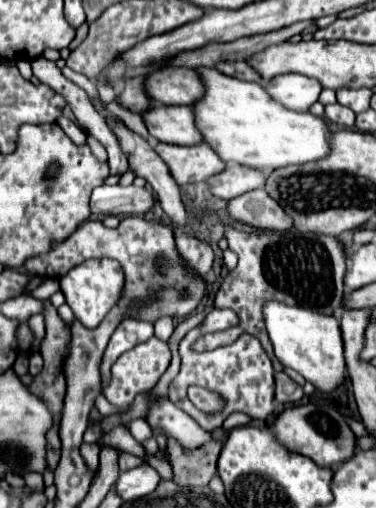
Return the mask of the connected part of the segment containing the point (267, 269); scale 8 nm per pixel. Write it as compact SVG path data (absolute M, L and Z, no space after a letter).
M226 226L224 238L230 244L230 250L238 254L238 266L224 278L214 306L216 308L232 308L240 316L240 324L226 332L218 332L204 336L196 342L196 350L212 350L236 340L236 336L248 332L254 334L266 354L272 358L274 348L264 328L262 316L262 302L266 298L284 300L288 304L296 304L318 314L334 314L340 306L340 296L344 294L344 268L346 268L346 252L338 238L324 236L324 234L304 234L296 228L286 232L276 230L262 230L262 232L242 232L236 226Z

